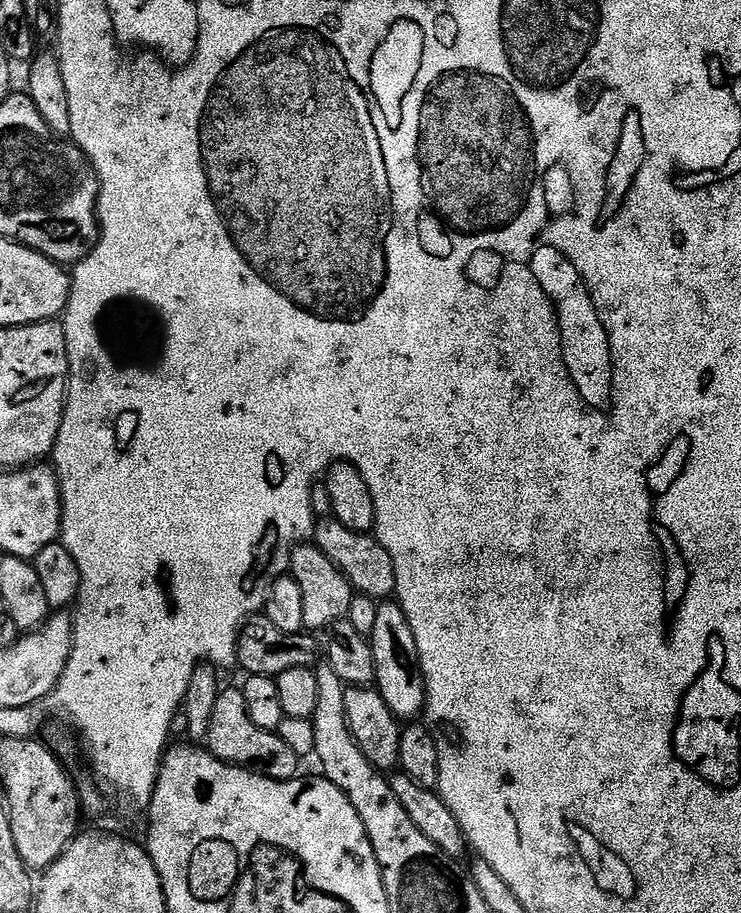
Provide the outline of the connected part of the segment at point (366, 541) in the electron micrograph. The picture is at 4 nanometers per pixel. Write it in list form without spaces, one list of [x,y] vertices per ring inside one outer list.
[[[335,518],[321,519],[314,528],[314,544],[359,595],[371,597],[377,602],[384,602],[395,593],[394,562],[390,554],[386,554],[386,550],[375,535],[350,530]]]

